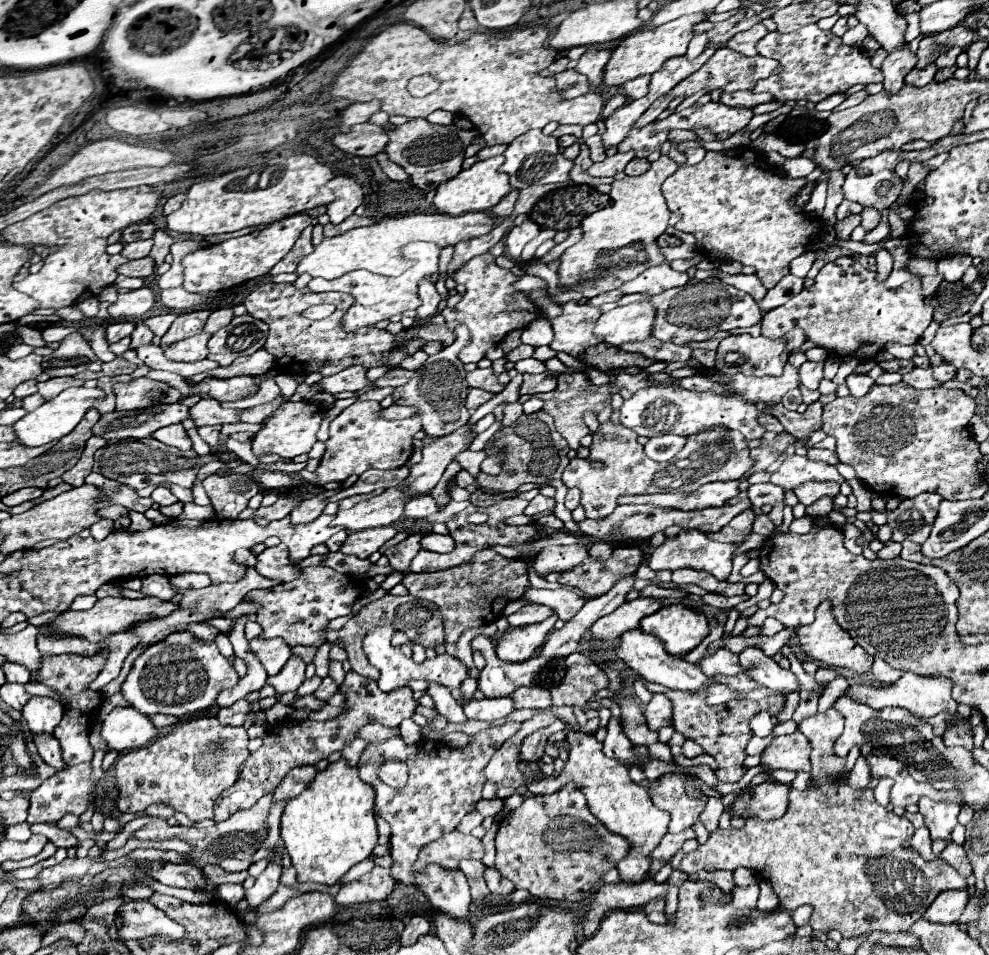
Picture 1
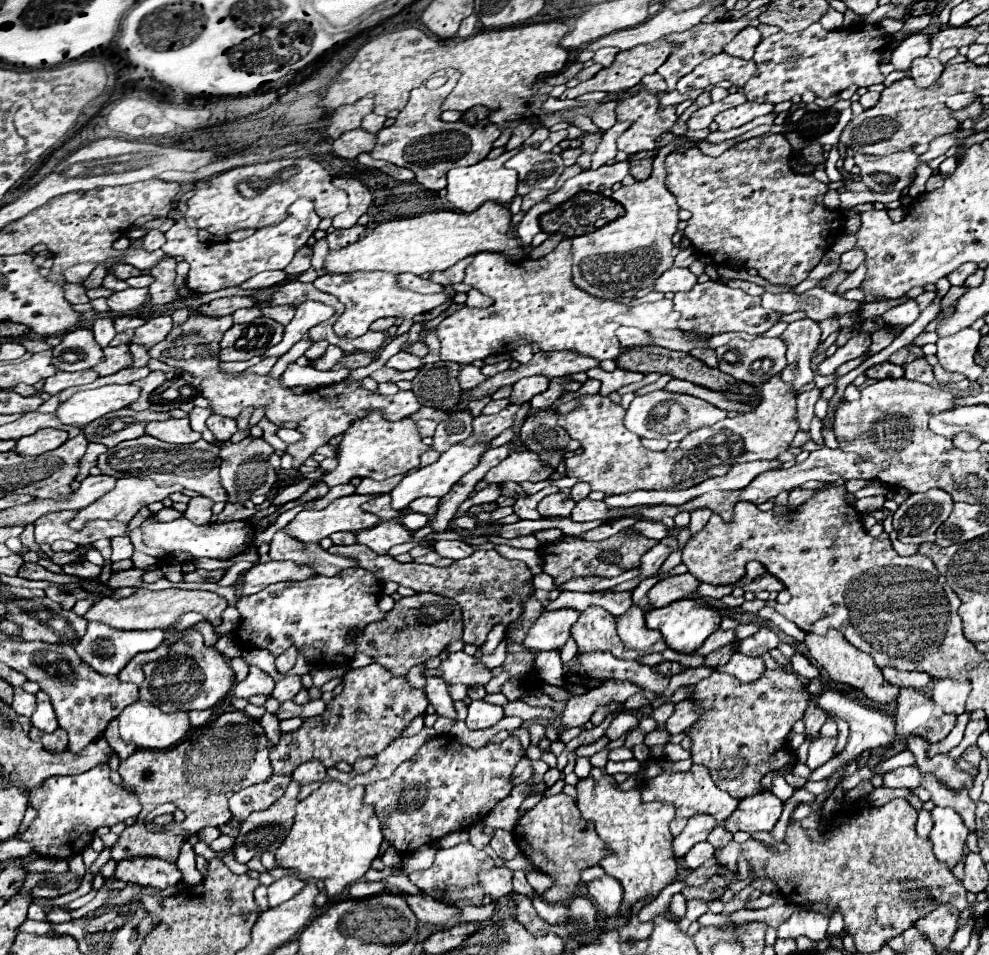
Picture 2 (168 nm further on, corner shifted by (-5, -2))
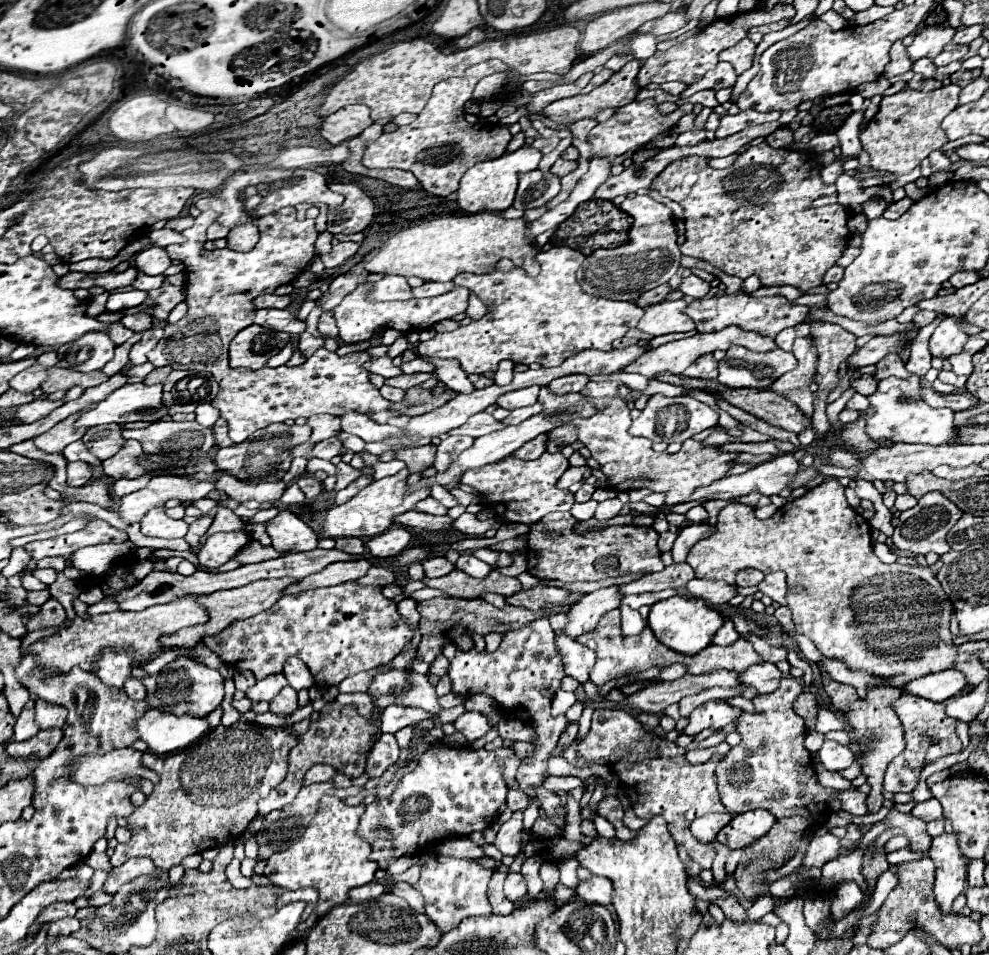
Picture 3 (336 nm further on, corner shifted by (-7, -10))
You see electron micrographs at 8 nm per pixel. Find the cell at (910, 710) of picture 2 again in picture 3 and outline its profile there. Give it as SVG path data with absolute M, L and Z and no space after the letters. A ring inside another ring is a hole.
M904 692L894 702L894 708L896 708L896 714L898 714L902 726L904 726L906 748L886 768L884 790L888 790L888 792L912 792L918 784L922 764L924 762L934 762L942 756L948 756L948 754L954 754L958 750L962 750L962 742L956 736L956 720L948 718L946 712L944 712L944 708L946 708L944 702L938 704L938 702L930 702L926 698L918 698L918 696L912 696L912 694Z

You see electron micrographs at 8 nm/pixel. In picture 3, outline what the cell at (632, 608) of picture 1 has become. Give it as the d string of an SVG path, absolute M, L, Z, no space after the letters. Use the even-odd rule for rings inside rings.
M694 578L686 584L686 592L688 596L702 598L708 604L726 604L730 598L736 596L736 586L730 586L726 582Z

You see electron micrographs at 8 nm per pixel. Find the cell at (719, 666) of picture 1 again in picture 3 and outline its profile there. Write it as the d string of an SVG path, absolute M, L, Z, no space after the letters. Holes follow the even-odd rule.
M770 662L754 664L746 672L740 674L740 680L744 684L754 686L760 694L770 694L774 688L778 688L778 680L780 678L782 678L780 670L774 664L770 664Z

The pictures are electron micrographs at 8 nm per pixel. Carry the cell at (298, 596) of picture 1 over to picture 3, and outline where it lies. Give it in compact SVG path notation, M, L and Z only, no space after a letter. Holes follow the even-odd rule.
M344 582L330 588L316 588L294 596L282 596L270 610L264 610L246 620L238 620L234 622L234 626L228 626L220 634L206 636L202 642L224 662L232 664L238 670L250 670L258 680L270 674L280 674L286 658L298 656L310 668L318 686L338 686L352 674L392 662L416 632L418 630L400 616L396 604L382 596L382 588Z

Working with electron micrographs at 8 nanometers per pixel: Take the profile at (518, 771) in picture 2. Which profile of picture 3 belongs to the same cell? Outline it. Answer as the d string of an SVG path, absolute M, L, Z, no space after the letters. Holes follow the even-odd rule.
M510 788L508 790L508 796L506 796L506 806L516 812L516 810L526 810L528 806L528 796L522 792L522 790L514 790Z

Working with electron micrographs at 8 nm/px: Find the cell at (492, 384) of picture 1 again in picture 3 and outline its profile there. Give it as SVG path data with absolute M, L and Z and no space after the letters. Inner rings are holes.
M426 358L434 362L436 376L456 394L470 394L474 392L474 384L468 380L468 374L458 366L456 360L440 360L440 358Z

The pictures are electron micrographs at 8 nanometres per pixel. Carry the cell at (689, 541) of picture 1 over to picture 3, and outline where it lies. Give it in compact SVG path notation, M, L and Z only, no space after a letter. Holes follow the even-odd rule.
M694 506L694 508L690 508L690 510L686 512L686 518L688 518L688 522L692 522L692 524L708 522L708 512L706 512L702 506Z

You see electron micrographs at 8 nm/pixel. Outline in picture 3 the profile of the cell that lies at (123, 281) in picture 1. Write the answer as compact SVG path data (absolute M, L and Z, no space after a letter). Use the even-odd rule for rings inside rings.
M138 274L138 278L134 280L132 288L150 292L150 290L154 290L154 288L160 288L162 282L164 282L164 276L146 276L146 274Z

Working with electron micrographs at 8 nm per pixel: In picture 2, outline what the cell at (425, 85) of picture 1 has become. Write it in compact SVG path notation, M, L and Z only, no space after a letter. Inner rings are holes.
M448 68L436 72L434 76L442 76L446 78L446 82L438 88L428 88L426 84L422 84L420 88L412 90L410 100L406 108L398 114L396 122L390 128L382 128L376 134L376 144L370 152L372 158L412 170L416 174L416 182L432 192L446 188L446 174L450 168L472 166L484 160L488 152L494 148L494 140L502 134L502 128L490 120L480 120L476 124L442 122L442 102L444 98L448 98L450 90L454 90L460 72Z

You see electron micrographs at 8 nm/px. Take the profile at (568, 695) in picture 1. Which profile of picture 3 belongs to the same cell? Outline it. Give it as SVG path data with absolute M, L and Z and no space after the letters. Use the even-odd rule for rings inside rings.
M596 708L592 716L592 726L586 738L580 744L572 744L564 750L564 758L574 764L574 758L582 754L586 760L606 758L608 766L618 774L622 790L628 794L632 808L638 818L650 820L654 814L662 814L668 822L668 830L678 846L684 846L692 862L698 862L702 868L710 868L714 852L710 846L702 846L690 834L690 822L698 814L726 812L718 798L714 768L720 756L708 760L706 764L692 766L684 758L686 750L678 748L674 742L664 742L660 736L648 734L640 722L630 716L626 710L602 710ZM640 744L640 752L634 752Z

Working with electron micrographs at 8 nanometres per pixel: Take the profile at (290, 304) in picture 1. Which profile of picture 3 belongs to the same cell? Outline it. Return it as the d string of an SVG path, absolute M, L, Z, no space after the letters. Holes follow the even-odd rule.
M326 312L320 316L320 324L318 324L318 330L324 338L336 338L338 336L338 328L336 328L336 322L334 322L334 314L332 312Z

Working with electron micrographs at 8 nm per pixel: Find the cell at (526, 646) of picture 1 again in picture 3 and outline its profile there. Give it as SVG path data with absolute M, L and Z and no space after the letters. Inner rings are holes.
M610 586L610 588L600 588L596 592L586 594L578 604L574 604L568 612L566 612L566 626L562 630L562 634L570 636L570 638L578 638L580 634L592 632L598 624L598 618L620 606L620 598L622 594L618 594L618 588Z

